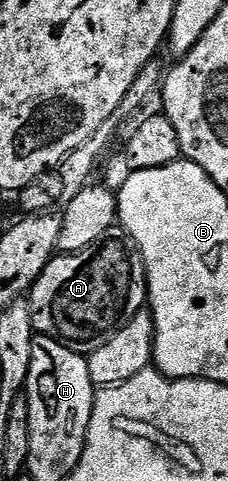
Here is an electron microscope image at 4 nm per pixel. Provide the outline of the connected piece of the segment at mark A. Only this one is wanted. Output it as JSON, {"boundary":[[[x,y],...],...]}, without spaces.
{"boundary":[[[116,226],[101,234],[97,242],[85,246],[85,250],[52,256],[30,290],[29,303],[32,326],[38,335],[53,338],[61,342],[61,346],[80,354],[97,350],[97,346],[105,346],[105,342],[109,342],[109,338],[113,338],[113,334],[117,334],[125,322],[144,311],[148,303],[147,271],[137,242],[122,226]]]}

